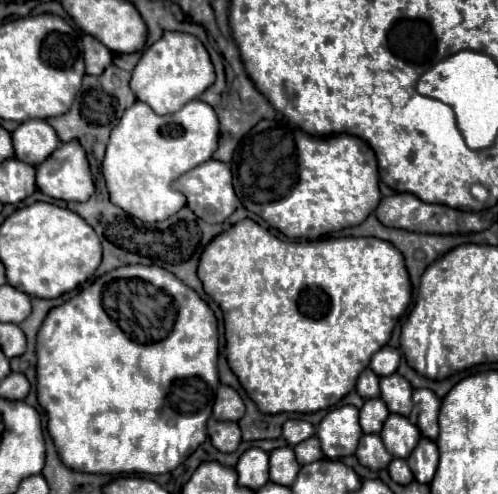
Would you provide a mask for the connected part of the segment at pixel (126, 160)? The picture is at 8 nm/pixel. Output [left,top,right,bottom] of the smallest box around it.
[101,100,219,222]

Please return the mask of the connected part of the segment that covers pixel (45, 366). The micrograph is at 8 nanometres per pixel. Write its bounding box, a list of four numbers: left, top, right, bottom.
[37,264,219,474]

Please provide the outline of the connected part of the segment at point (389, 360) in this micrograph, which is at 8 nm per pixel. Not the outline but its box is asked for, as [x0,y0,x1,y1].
[369,346,401,376]

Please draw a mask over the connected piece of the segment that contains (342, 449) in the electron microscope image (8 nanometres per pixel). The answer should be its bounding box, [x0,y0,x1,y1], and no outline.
[317,406,363,460]

